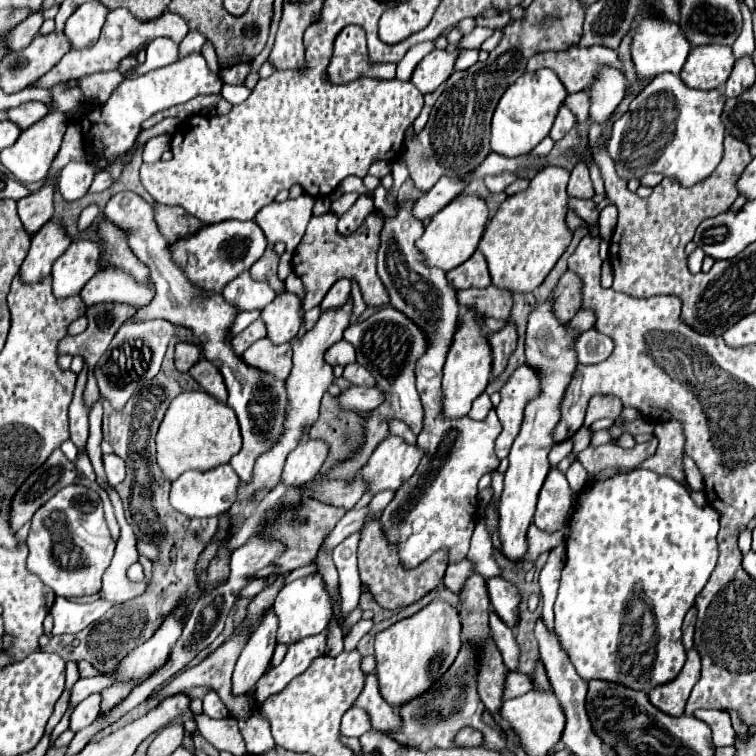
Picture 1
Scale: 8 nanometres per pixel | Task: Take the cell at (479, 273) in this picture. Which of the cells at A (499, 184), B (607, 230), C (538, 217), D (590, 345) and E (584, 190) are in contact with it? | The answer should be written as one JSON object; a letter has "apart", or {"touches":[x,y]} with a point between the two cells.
{"A":"apart","B":"apart","C":{"touches":[486,264]},"D":"apart","E":"apart"}

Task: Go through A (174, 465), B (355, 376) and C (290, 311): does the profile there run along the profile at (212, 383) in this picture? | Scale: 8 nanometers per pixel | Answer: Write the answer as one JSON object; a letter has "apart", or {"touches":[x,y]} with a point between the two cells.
{"A":{"touches":[212,396]},"B":"apart","C":"apart"}

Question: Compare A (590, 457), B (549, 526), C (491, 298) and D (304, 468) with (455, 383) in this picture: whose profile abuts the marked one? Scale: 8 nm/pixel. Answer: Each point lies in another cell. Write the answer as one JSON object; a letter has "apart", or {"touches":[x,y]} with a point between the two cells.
{"A":"apart","B":"apart","C":{"touches":[474,311]},"D":"apart"}

